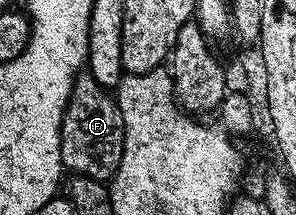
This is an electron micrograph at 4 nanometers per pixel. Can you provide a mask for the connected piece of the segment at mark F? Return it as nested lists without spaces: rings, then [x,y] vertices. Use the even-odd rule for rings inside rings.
[[[84,72],[72,83],[60,129],[60,159],[64,170],[107,183],[120,166],[124,151],[124,121],[115,97]]]

